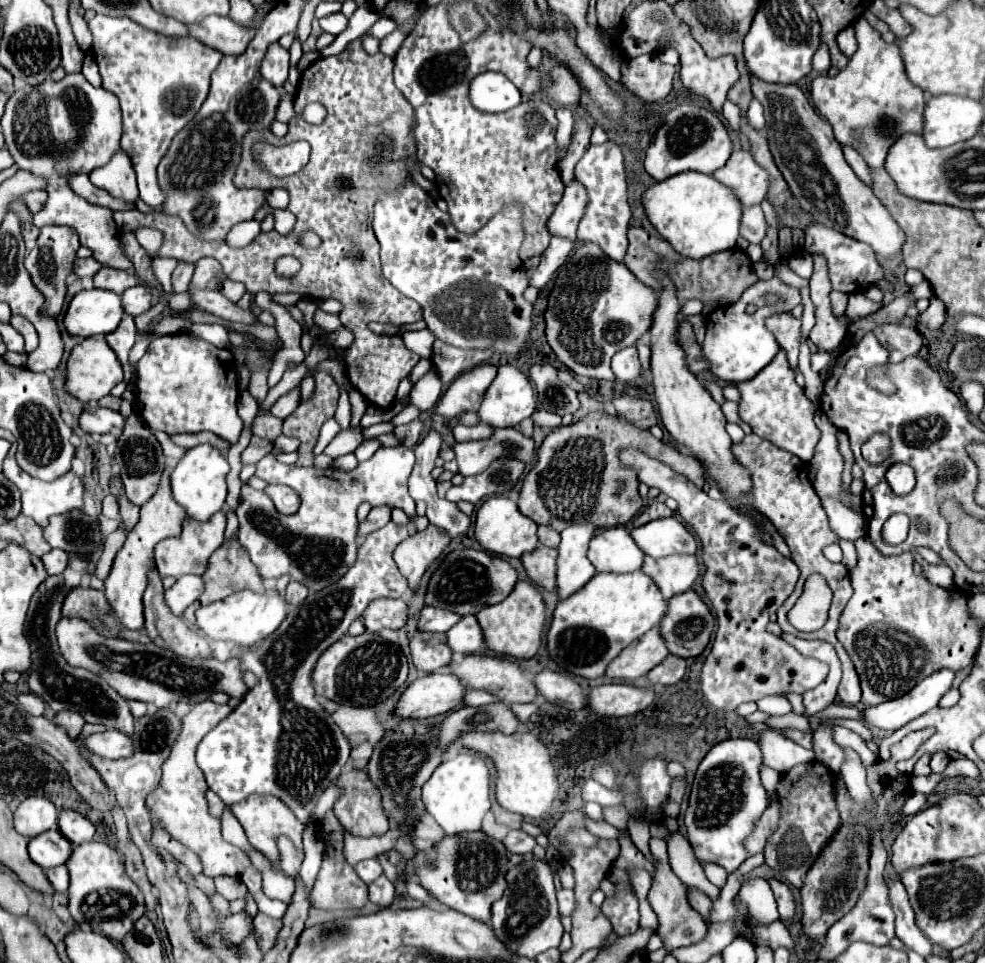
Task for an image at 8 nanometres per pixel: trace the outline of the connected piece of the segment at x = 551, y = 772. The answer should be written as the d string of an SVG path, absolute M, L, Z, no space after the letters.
M471 732L463 734L459 742L465 748L487 754L495 762L497 766L495 796L501 808L521 816L529 816L533 820L549 816L551 804L557 800L559 794L559 782L549 750L537 736L533 736L531 732L513 732L509 736L499 732Z

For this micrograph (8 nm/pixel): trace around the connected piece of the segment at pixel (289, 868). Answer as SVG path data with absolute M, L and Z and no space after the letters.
M279 838L279 852L281 852L281 858L273 866L283 870L289 876L295 876L303 862L303 852L295 850L295 846L291 846L291 840L287 838Z

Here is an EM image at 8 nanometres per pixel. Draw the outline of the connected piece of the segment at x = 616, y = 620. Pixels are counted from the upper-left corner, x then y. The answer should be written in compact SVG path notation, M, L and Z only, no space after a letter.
M641 570L595 574L581 590L559 600L547 634L547 648L551 658L569 674L599 678L605 676L611 660L647 630L657 626L665 612L667 600L659 586Z

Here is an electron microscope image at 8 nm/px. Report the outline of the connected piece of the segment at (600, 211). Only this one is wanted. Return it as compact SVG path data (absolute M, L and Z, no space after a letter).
M611 140L599 146L591 144L575 166L575 180L587 190L587 206L579 222L577 238L595 242L611 260L623 262L627 252L627 226L631 220L631 208L627 204L627 182L621 148Z

